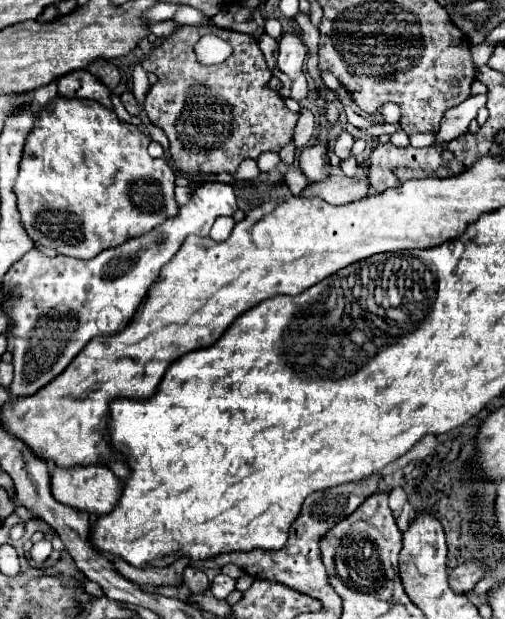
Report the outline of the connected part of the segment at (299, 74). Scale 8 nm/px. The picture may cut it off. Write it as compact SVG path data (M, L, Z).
M288 31L286 35L280 37L278 47L280 47L278 69L292 79L290 99L302 103L304 99L308 99L310 93L306 73L304 73L304 61L308 55L306 45L300 41L300 37L294 31Z

